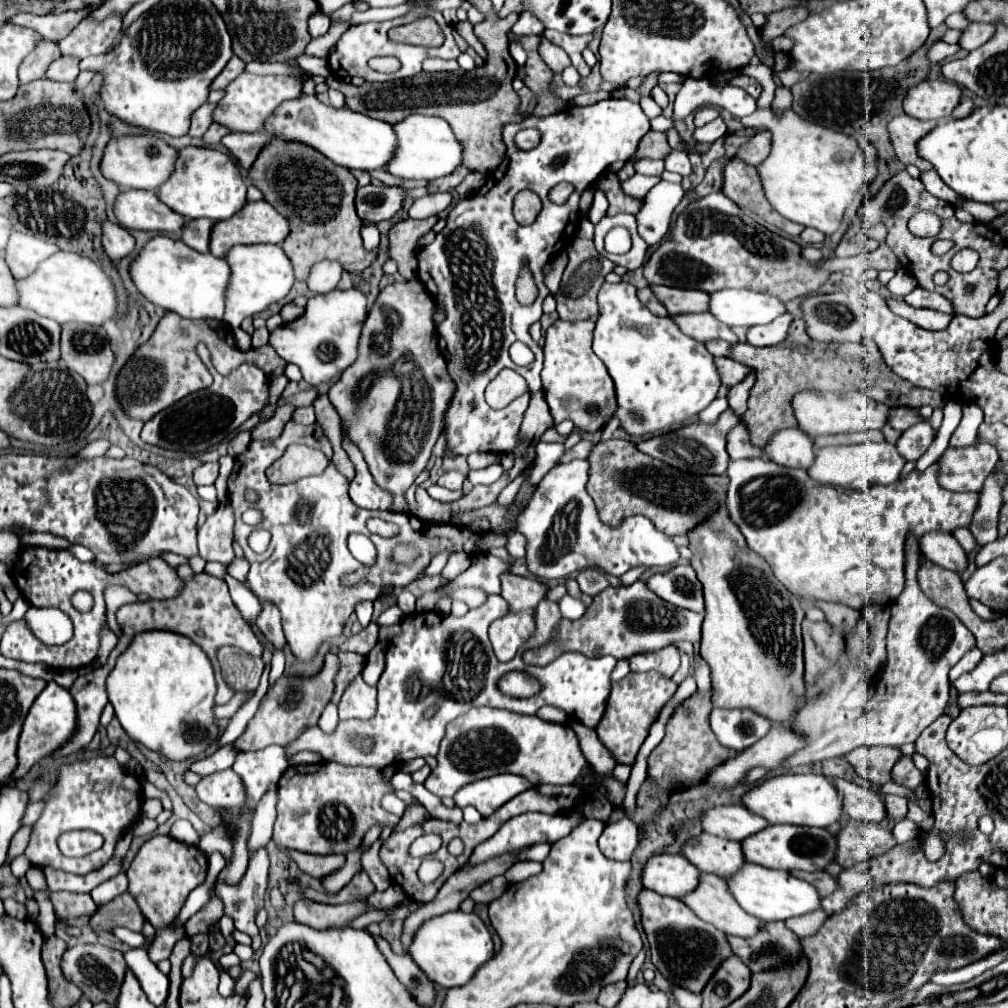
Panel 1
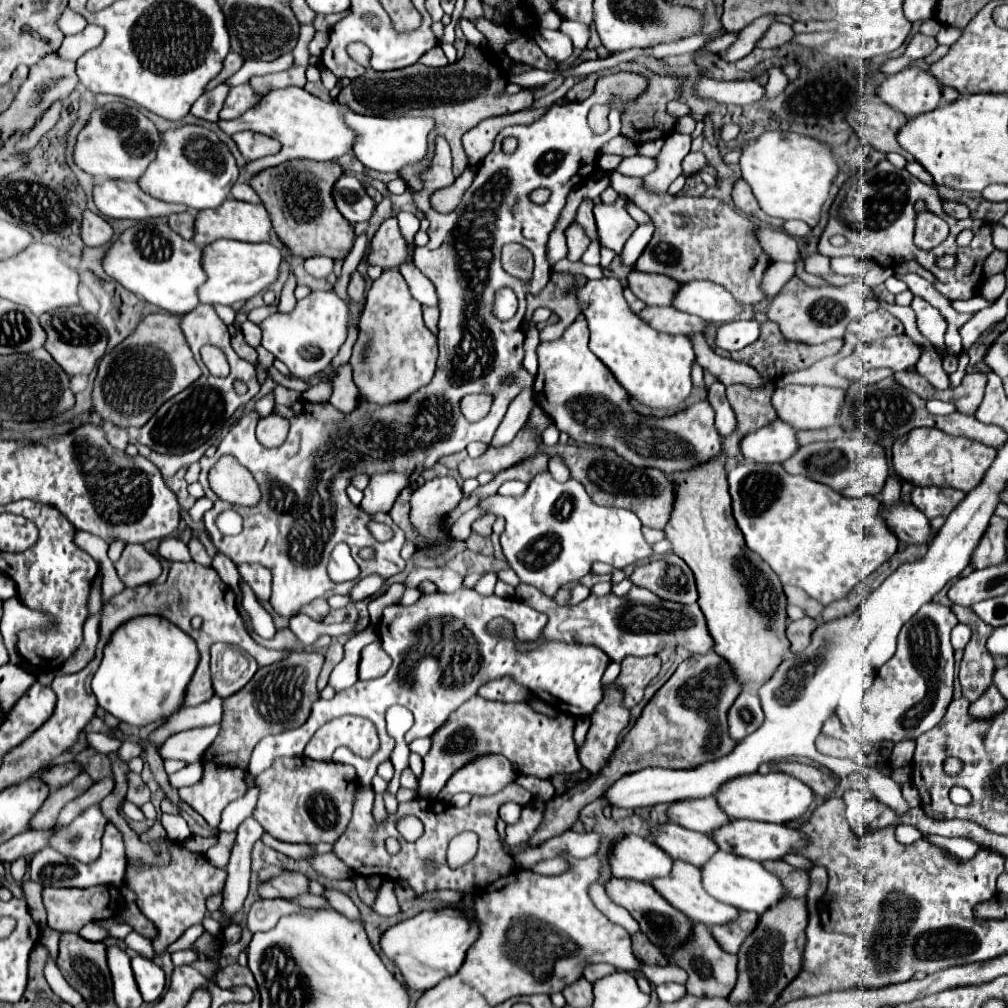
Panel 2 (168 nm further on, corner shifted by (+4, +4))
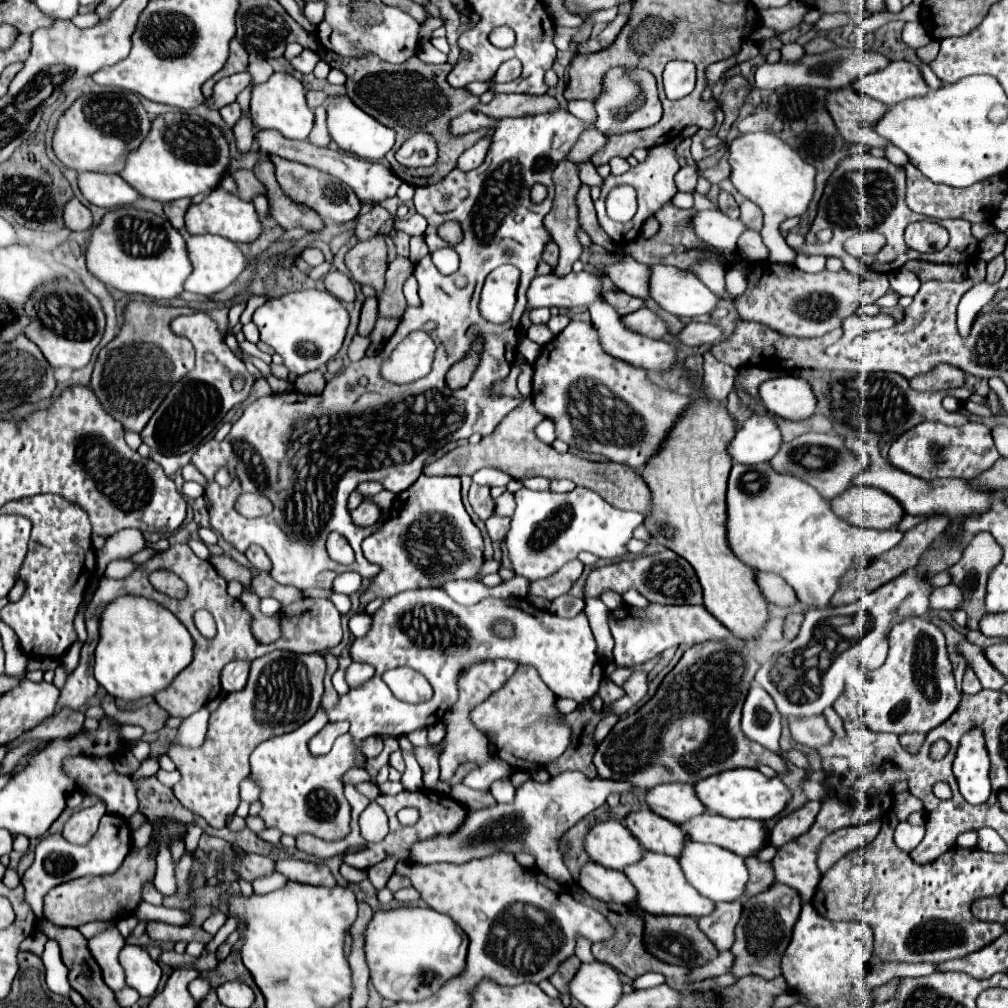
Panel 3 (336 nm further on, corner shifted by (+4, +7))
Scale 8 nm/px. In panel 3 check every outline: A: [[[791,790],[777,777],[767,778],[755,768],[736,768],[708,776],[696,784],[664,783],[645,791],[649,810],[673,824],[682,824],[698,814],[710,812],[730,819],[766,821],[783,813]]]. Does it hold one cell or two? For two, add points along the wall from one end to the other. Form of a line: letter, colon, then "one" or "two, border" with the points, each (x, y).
A: two, border (693, 785), (695, 795), (706, 810)

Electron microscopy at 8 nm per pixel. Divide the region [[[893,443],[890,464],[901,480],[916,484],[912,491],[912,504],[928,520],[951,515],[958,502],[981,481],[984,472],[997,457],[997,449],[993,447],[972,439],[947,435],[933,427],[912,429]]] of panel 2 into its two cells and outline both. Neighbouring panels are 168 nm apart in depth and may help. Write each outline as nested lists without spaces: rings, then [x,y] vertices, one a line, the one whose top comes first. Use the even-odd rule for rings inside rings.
[[[933,427],[912,429],[893,443],[890,464],[901,480],[912,481],[916,486],[950,487],[965,494],[981,481],[984,472],[997,457],[997,449],[993,447],[972,439],[947,435]]]
[[[927,485],[915,487],[911,500],[918,511],[924,513],[928,520],[932,520],[939,516],[947,518],[964,496],[965,493],[958,489]]]

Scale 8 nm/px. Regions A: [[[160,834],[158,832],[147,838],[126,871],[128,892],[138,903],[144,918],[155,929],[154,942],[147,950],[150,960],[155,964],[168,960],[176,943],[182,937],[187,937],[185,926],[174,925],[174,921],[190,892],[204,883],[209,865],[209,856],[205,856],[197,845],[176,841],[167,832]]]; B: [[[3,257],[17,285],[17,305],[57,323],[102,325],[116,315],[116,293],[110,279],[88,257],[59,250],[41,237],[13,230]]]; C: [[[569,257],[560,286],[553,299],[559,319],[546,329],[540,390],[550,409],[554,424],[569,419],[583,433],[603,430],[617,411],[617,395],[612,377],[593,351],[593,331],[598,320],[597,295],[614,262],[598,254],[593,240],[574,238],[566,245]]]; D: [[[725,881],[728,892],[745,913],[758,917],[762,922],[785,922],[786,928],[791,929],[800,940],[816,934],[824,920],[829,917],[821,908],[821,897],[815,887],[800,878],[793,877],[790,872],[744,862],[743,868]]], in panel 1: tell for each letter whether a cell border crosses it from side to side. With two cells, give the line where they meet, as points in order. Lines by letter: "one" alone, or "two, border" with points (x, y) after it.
A: one
B: two, border (58, 249), (42, 260), (27, 276), (15, 279)
C: two, border (559, 319), (573, 321), (589, 318), (594, 322)
D: two, border (820, 908), (806, 912), (803, 915), (790, 917), (785, 922)

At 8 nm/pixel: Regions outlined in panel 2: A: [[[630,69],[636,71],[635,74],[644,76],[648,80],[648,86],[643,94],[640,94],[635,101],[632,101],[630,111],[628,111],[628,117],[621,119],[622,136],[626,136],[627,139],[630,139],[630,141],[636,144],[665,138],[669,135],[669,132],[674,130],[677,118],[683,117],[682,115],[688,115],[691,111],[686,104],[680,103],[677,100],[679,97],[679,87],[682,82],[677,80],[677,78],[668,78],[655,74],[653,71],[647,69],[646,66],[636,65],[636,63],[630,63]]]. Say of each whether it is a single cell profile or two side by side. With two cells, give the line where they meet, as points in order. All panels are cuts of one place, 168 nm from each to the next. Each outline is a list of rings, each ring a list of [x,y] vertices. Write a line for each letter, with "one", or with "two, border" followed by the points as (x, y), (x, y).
A: two, border (676, 100), (672, 99), (665, 106), (665, 111), (670, 116), (676, 118)

